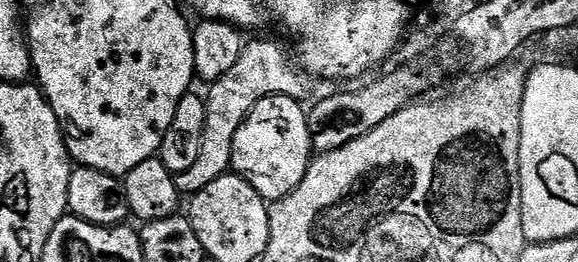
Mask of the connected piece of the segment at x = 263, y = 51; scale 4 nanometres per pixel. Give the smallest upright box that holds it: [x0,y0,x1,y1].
[176,39,306,194]

